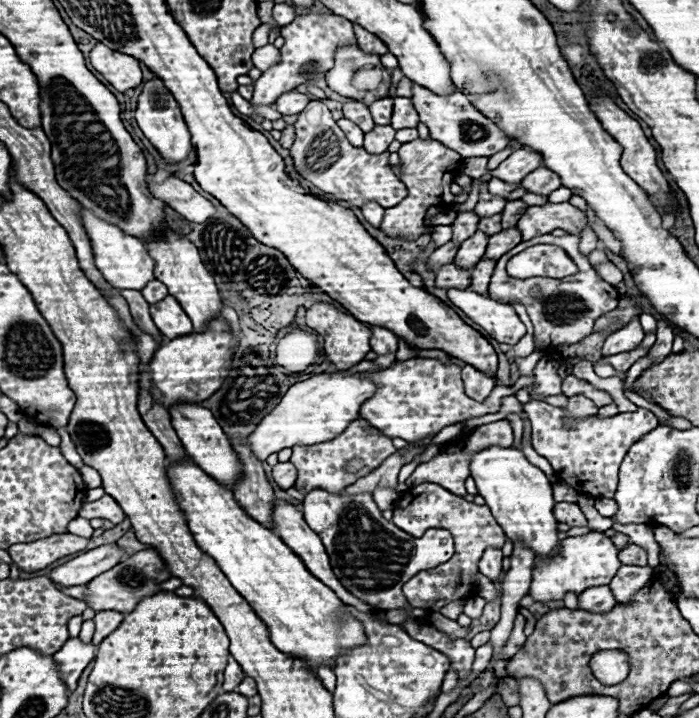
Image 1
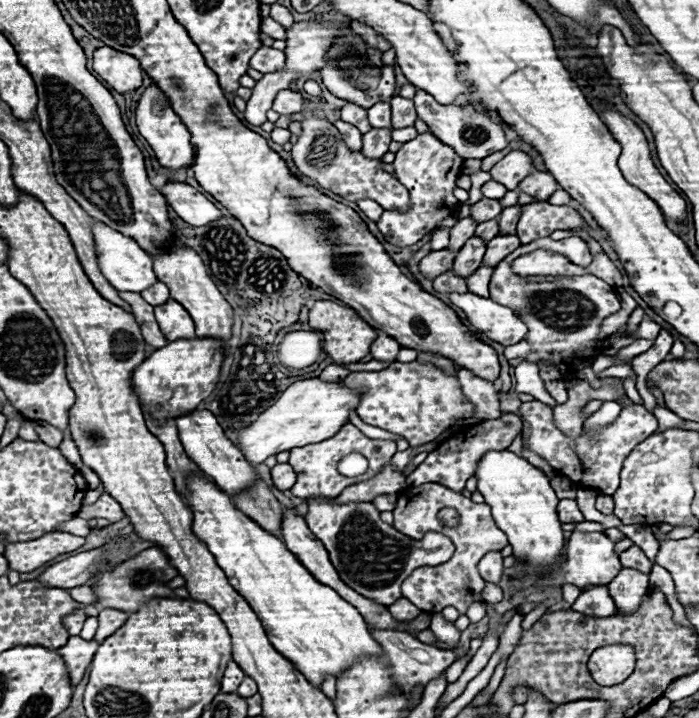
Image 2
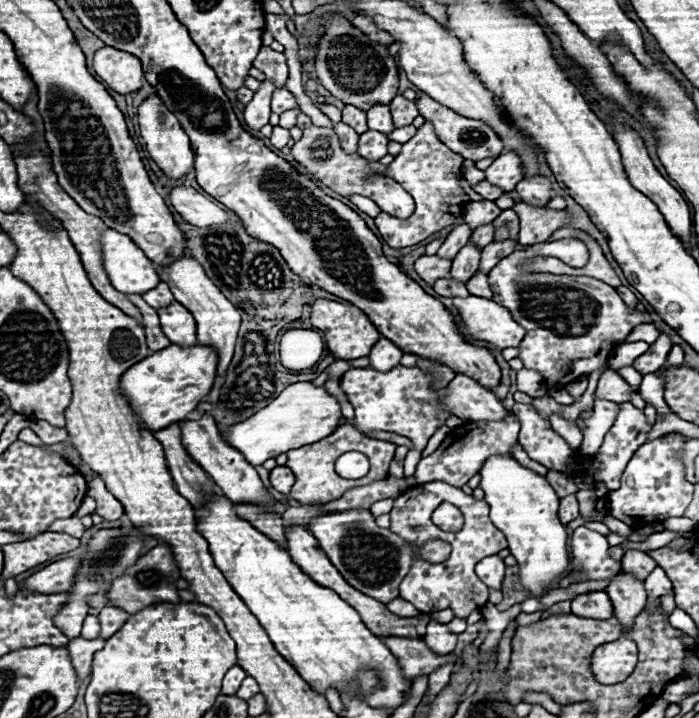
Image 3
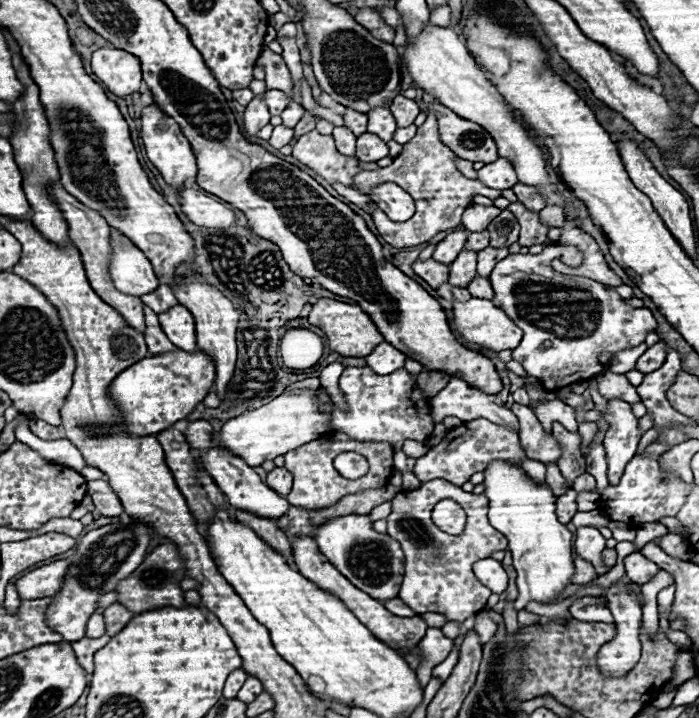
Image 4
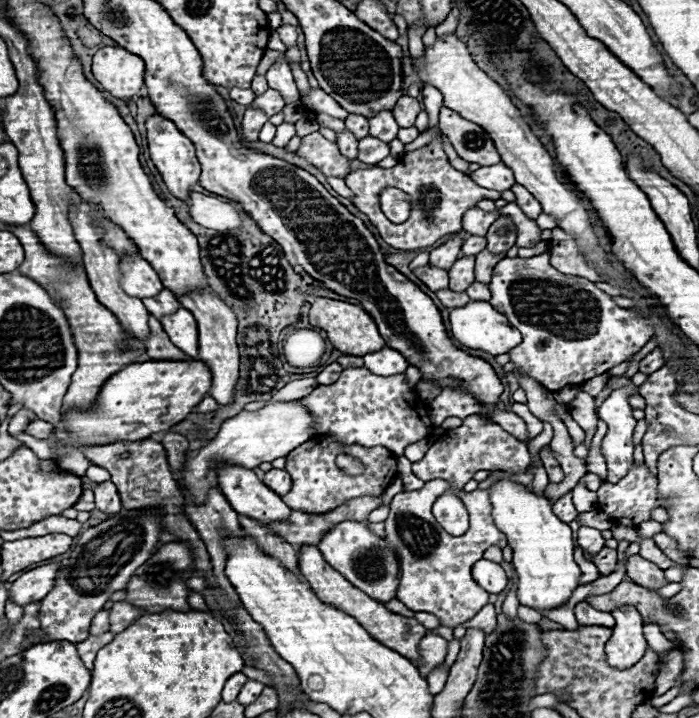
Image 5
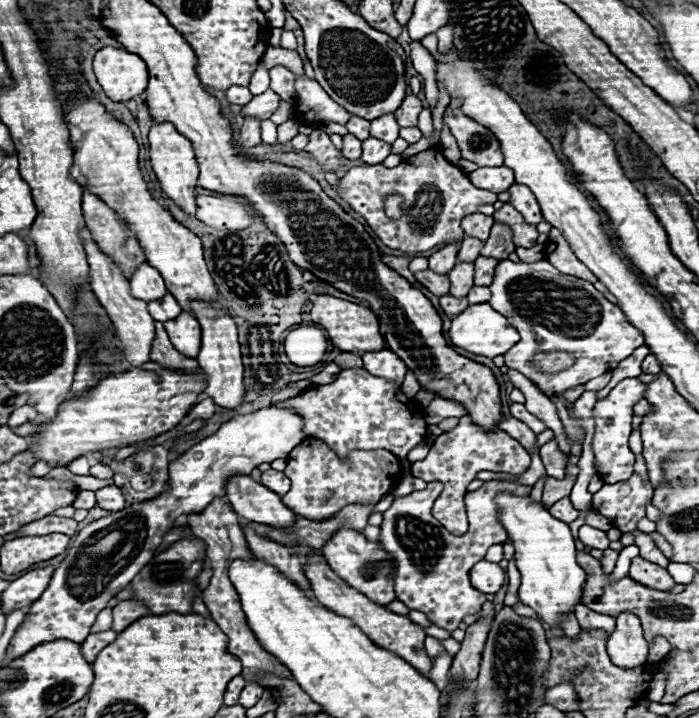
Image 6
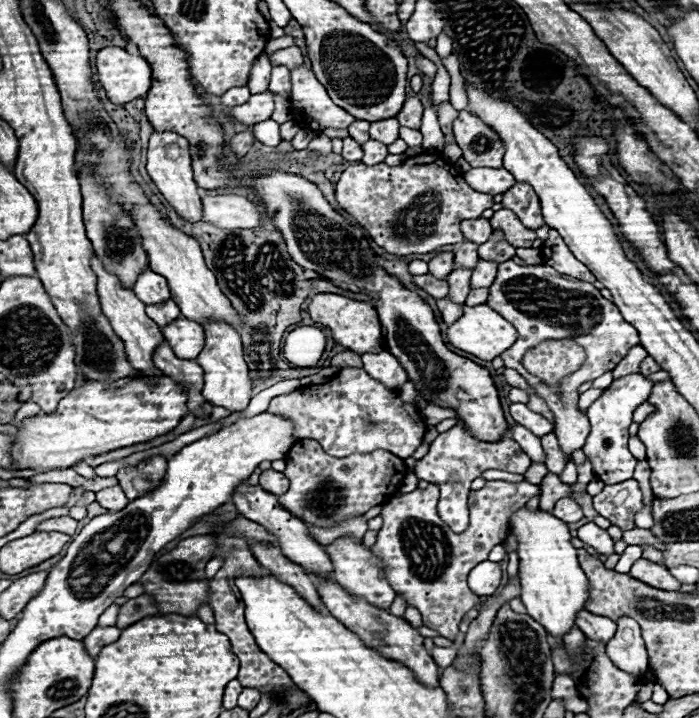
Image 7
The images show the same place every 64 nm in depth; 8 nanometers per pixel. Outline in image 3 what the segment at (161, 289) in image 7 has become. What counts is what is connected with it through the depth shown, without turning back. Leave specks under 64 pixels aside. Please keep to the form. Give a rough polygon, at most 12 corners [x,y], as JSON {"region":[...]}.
{"region":[[102,234],[104,268],[124,294],[160,284],[154,264],[124,234]]}

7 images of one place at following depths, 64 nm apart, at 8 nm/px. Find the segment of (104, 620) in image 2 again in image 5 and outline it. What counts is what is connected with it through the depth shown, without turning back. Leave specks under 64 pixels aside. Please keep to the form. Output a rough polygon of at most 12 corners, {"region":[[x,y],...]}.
{"region":[[116,602],[110,608],[110,630],[114,634],[128,628],[146,612]]}

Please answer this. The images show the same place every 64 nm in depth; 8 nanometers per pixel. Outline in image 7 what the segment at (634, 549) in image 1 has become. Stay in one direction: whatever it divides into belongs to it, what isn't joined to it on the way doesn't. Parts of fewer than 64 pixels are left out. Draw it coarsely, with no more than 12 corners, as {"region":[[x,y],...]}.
{"region":[[640,558],[632,566],[634,578],[660,590],[680,590],[666,566]]}

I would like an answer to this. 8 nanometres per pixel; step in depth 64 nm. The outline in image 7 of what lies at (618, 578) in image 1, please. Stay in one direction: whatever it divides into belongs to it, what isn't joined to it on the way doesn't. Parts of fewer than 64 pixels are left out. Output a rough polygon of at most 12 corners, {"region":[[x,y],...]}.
{"region":[[620,618],[606,656],[632,676],[648,672],[640,626]]}

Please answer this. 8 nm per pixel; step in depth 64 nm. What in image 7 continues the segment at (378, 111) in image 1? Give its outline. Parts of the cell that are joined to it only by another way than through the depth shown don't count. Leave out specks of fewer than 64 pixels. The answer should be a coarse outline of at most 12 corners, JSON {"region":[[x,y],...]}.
{"region":[[396,118],[372,122],[370,138],[392,144],[398,140]]}

